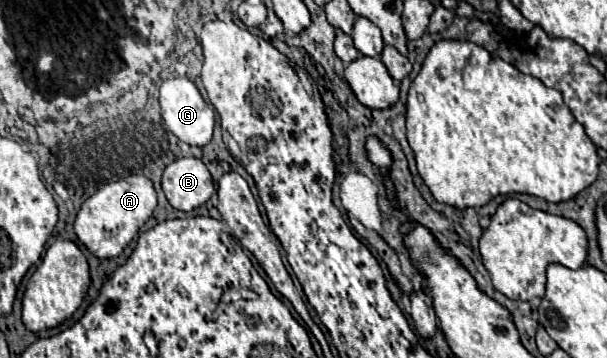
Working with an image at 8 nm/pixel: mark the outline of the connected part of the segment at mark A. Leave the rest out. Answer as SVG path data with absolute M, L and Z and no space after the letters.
M129 175L113 183L103 185L87 197L77 211L73 231L77 239L99 259L111 259L121 255L125 245L137 235L139 227L151 217L153 209L157 205L157 193L153 189L151 179L143 175Z

